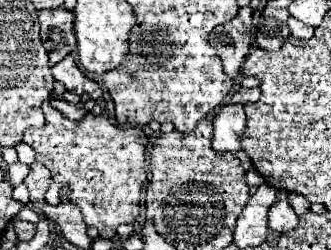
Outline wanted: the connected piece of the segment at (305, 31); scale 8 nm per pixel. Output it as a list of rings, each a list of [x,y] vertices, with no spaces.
[[[289,18],[289,30],[299,40],[309,40],[313,36],[313,32],[315,32],[311,26],[307,26],[307,24],[303,24],[303,22],[295,20],[295,18]]]

